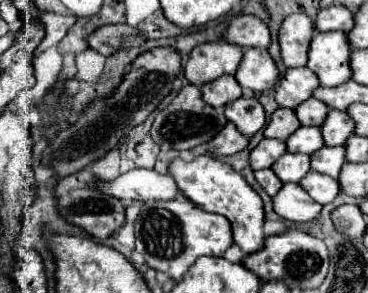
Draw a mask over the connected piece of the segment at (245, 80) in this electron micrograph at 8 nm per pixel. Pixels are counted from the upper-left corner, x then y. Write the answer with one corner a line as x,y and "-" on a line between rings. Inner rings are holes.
259,48
245,50
243,60
235,74
235,80
243,88
249,88
253,92
263,92
273,88
279,78
281,78
281,72
275,60
267,50
259,50

